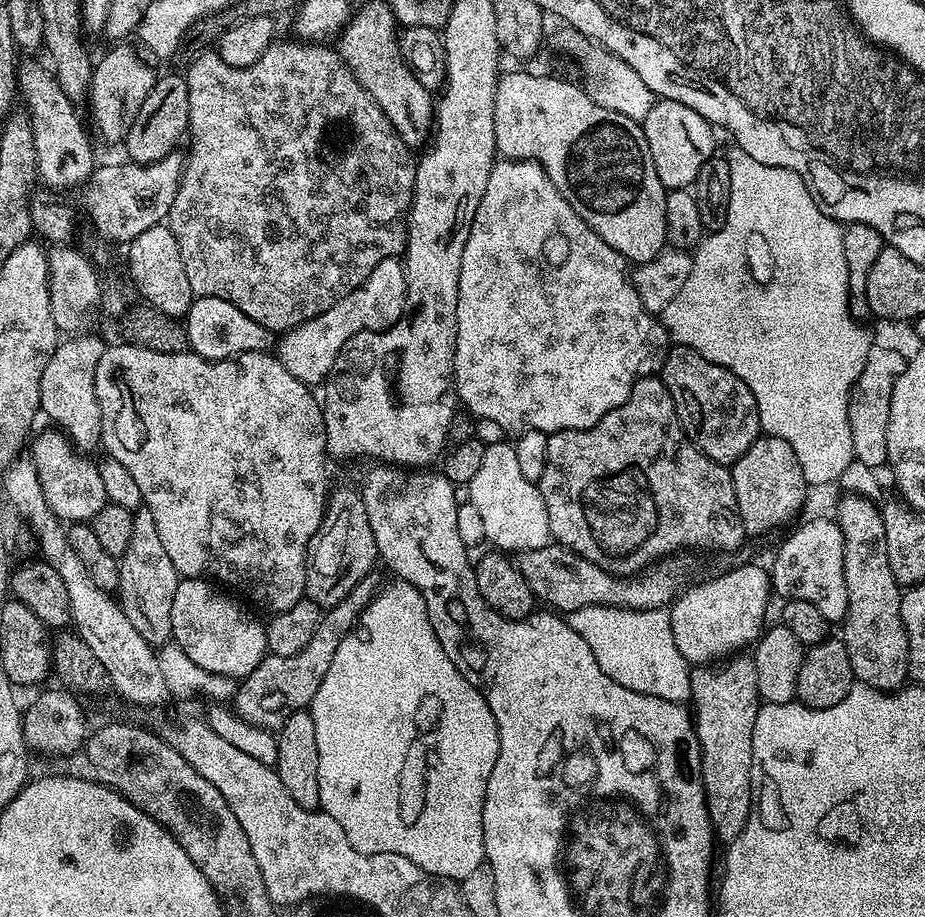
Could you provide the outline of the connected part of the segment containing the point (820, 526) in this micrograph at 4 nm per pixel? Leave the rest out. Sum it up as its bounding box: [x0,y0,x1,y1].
[770,516,848,622]

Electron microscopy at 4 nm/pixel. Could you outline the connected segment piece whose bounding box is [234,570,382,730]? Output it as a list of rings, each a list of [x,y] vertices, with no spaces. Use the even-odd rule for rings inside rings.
[[[373,570],[332,608],[321,615],[318,630],[310,637],[310,642],[298,654],[285,656],[265,655],[264,660],[249,676],[243,677],[236,688],[234,711],[246,722],[259,728],[279,730],[282,722],[290,718],[290,714],[303,712],[309,707],[318,694],[318,686],[322,686],[322,678],[326,678],[326,670],[330,670],[330,662],[334,662],[334,653],[338,651],[340,640],[360,623],[364,607],[375,598],[382,587],[379,571]]]

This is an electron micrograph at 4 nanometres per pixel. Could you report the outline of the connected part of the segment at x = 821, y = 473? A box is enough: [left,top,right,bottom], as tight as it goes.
[662,146,874,486]

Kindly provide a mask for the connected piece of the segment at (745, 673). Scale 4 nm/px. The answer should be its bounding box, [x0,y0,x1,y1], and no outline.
[690,654,762,842]

